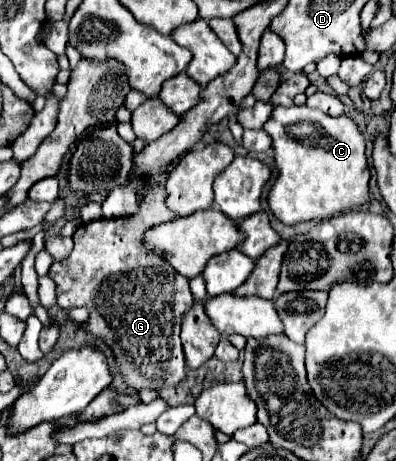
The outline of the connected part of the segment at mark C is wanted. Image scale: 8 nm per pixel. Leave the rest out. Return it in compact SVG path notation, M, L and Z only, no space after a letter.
M275 106L263 130L273 140L277 178L267 196L269 208L283 224L331 218L369 200L365 138L345 116L333 118L307 106Z

